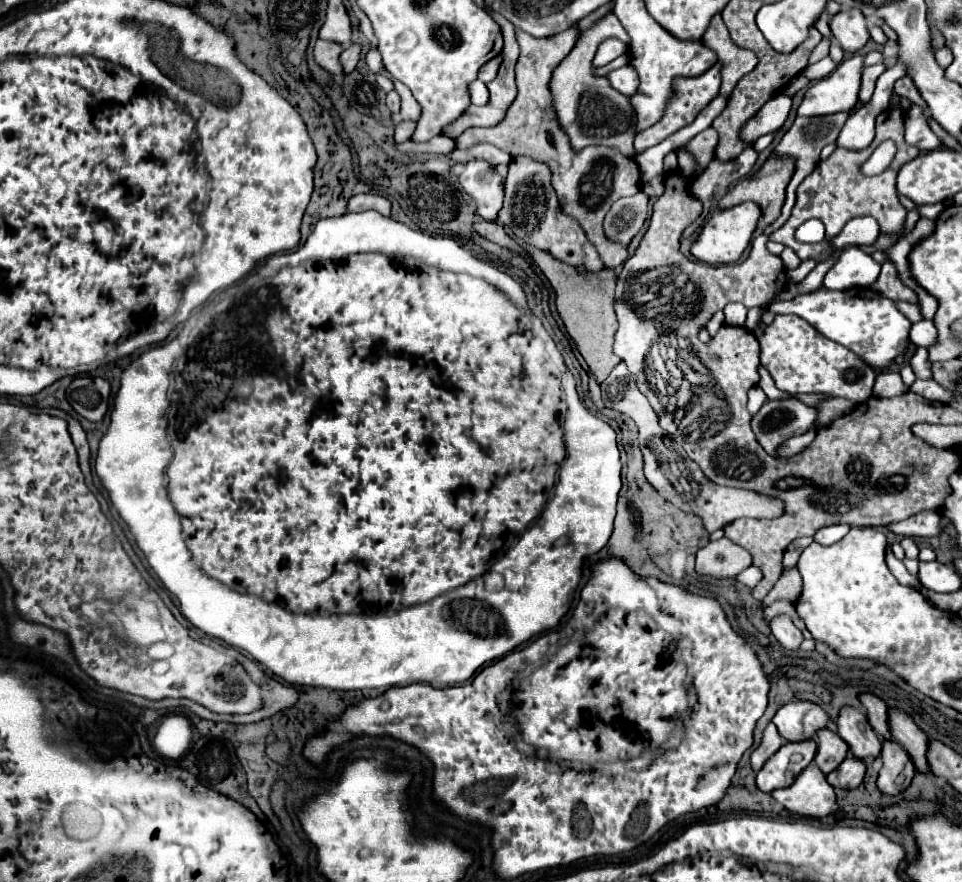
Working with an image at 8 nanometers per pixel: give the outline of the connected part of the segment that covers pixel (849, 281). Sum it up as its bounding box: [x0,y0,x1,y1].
[821,247,879,291]

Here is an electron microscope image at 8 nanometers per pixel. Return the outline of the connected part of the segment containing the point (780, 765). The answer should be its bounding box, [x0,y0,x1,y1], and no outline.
[757,739,817,793]

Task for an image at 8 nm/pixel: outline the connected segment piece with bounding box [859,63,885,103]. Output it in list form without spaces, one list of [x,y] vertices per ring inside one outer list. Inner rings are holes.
[[[877,63],[877,65],[871,65],[871,67],[865,67],[863,69],[863,75],[861,75],[861,91],[859,91],[859,99],[861,103],[867,103],[873,95],[873,89],[875,89],[875,81],[877,77],[885,71],[885,65],[883,63]]]

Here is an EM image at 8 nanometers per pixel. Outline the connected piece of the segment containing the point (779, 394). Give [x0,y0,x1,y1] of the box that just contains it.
[758,365,791,400]

